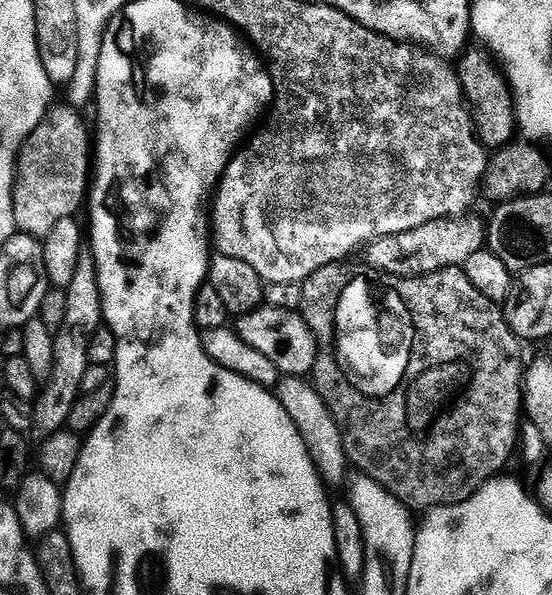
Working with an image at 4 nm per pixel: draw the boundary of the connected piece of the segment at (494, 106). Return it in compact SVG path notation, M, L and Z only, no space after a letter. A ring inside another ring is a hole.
M486 47L479 48L467 48L457 58L456 72L458 81L462 85L462 95L466 99L467 106L472 110L476 135L482 140L487 150L497 151L515 140L519 132L518 107L514 100L514 90L511 89L505 72L499 71L500 65L494 53ZM497 69L498 73L494 73ZM478 73L494 74L491 77L481 77Z

